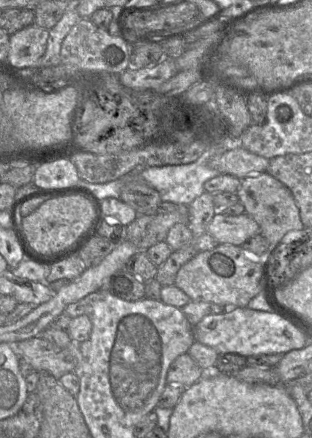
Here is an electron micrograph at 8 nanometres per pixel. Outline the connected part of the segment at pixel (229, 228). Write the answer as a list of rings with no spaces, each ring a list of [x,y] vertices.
[[[218,211],[208,224],[205,233],[220,244],[241,246],[251,237],[260,234],[260,227],[247,213],[230,216]]]

